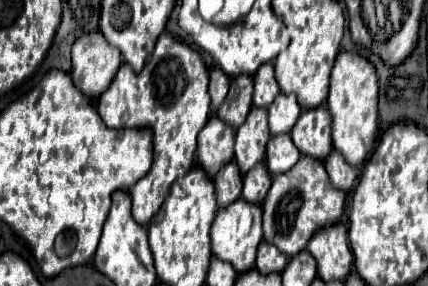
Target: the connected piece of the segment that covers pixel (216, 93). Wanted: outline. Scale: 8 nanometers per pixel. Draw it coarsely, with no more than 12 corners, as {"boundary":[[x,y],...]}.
{"boundary":[[222,69],[210,71],[208,93],[212,111],[226,99],[230,77]]}

